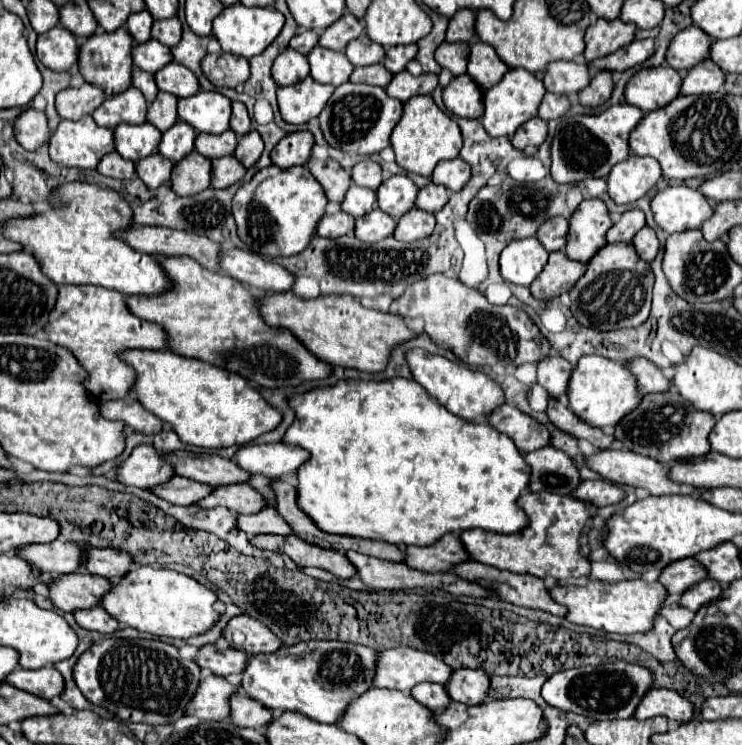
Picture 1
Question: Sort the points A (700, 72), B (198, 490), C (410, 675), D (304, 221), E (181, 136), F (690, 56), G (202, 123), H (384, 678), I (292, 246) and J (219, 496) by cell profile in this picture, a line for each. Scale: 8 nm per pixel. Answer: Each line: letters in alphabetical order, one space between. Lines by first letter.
A
B
C H
D I
E
F
G
J

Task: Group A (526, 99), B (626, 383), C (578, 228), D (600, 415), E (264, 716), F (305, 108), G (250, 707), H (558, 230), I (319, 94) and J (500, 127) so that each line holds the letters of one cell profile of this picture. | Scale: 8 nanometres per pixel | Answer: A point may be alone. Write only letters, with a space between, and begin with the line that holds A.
A J
B D
C
E G
F I
H

